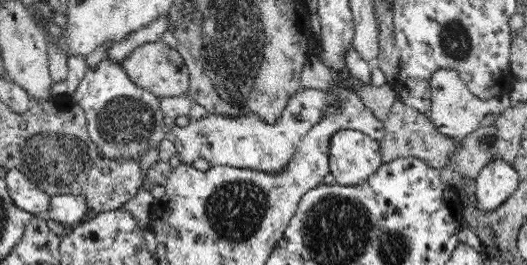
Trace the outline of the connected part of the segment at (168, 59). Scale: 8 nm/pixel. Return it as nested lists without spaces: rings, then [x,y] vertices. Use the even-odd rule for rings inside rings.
[[[163,39],[147,42],[135,47],[122,62],[125,73],[133,80],[133,83],[149,90],[159,98],[179,97],[188,93],[189,72],[181,57],[181,54],[170,47]]]

